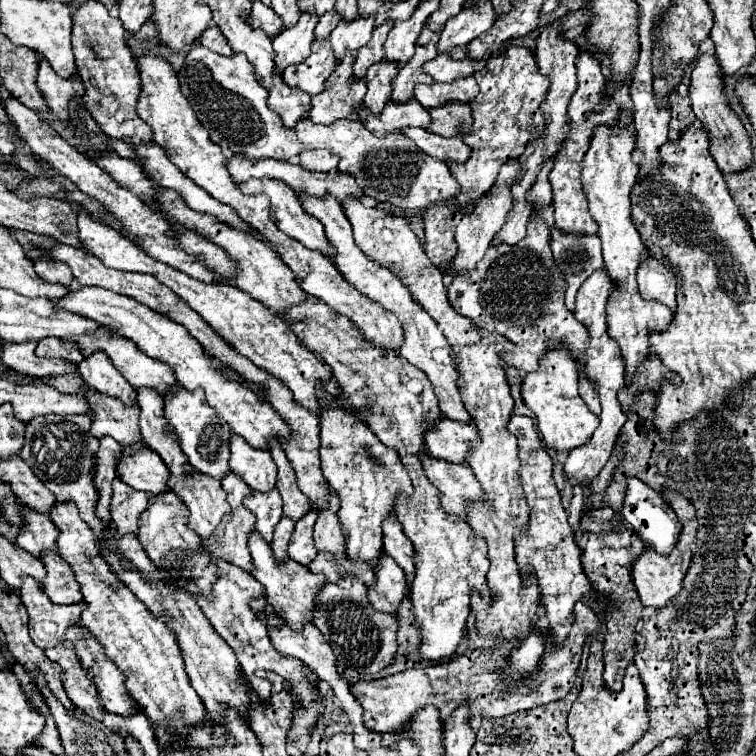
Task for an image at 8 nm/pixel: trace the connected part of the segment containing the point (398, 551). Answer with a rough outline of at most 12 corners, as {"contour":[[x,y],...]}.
{"contour":[[394,516],[384,520],[384,552],[412,580],[416,550]]}

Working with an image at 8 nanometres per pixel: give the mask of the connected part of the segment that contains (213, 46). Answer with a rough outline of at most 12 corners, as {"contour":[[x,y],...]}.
{"contour":[[216,26],[200,36],[202,46],[212,52],[230,56],[228,40]]}

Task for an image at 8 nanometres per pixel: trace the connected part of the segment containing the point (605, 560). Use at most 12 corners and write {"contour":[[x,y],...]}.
{"contour":[[600,502],[580,520],[576,544],[606,616],[604,684],[620,692],[634,662],[642,604],[632,564],[644,542],[610,528]]}

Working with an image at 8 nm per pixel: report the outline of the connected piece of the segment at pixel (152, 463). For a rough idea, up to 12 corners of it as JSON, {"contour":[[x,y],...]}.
{"contour":[[122,448],[118,476],[136,490],[164,494],[170,470],[160,456]]}

